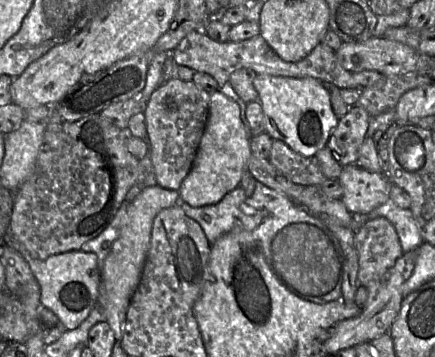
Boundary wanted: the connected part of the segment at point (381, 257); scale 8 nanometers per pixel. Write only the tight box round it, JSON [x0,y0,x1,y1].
[355,217,404,286]

